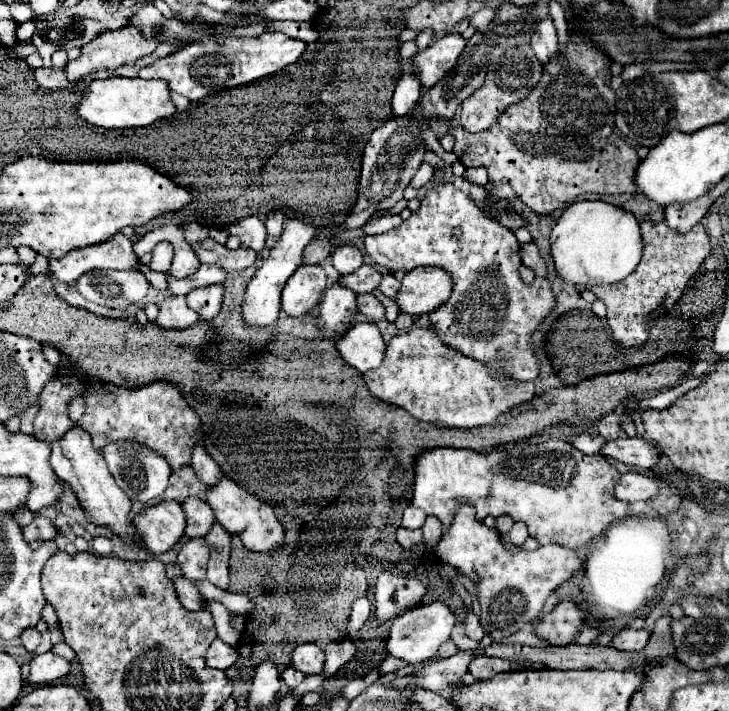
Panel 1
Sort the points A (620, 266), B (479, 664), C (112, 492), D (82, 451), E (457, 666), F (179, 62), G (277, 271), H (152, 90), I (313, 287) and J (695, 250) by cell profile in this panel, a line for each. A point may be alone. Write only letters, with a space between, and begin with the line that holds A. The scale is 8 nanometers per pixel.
A
B
C D
E
F
G
H
I
J

